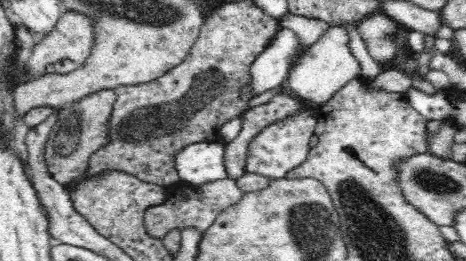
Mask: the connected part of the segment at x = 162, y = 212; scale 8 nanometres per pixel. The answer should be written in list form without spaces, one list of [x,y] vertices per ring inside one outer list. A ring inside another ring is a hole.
[[[225,178],[203,186],[190,186],[183,182],[173,184],[175,190],[168,192],[163,202],[145,210],[144,221],[147,233],[153,238],[163,240],[167,232],[173,228],[178,228],[181,232],[184,228],[195,227],[200,234],[203,234],[215,222],[222,210],[241,200],[244,192],[236,182],[234,179]]]

